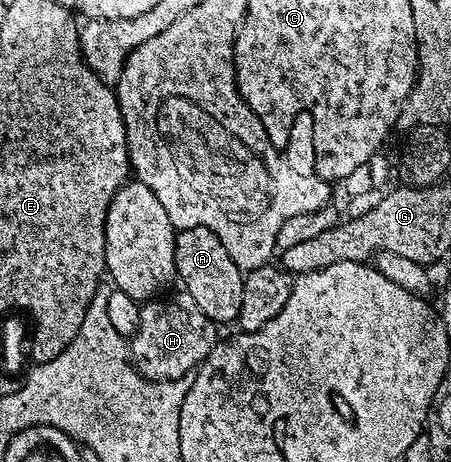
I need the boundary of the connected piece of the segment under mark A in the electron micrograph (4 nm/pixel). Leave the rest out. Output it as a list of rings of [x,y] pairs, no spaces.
[[[191,226],[182,228],[175,238],[175,270],[179,280],[182,280],[183,290],[195,298],[199,310],[207,314],[214,324],[232,325],[239,314],[239,306],[243,303],[242,270],[235,266],[231,254],[227,254],[223,242],[219,242],[219,234],[215,230],[207,230],[207,226]]]

